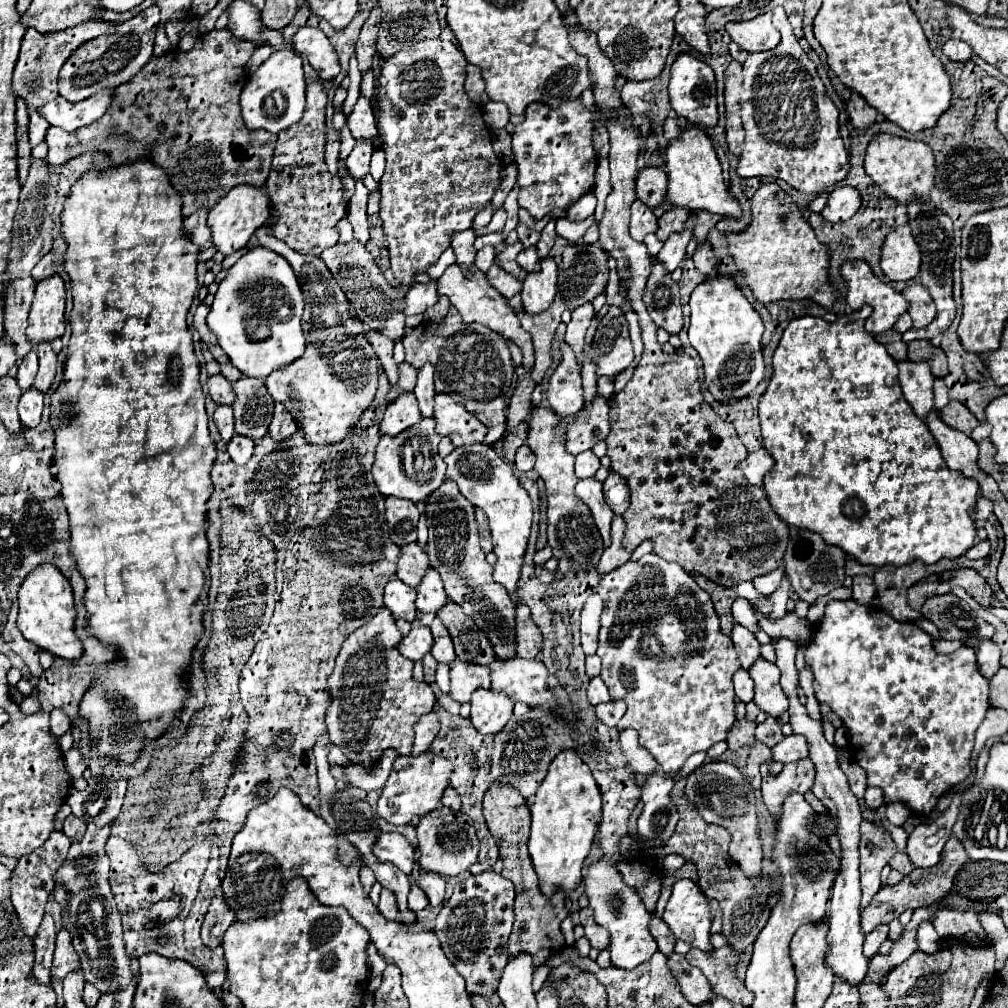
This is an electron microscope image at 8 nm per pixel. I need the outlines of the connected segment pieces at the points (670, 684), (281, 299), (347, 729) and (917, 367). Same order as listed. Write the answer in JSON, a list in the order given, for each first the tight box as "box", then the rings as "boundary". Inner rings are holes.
[{"box":[598,553,740,775],"boundary":[[[646,553],[642,559],[638,561],[628,561],[616,569],[612,569],[610,573],[602,575],[600,583],[598,583],[598,595],[604,599],[604,611],[602,611],[602,619],[600,619],[600,645],[598,645],[598,657],[602,659],[602,681],[606,683],[608,691],[610,691],[610,697],[612,699],[622,699],[626,701],[628,709],[624,713],[624,717],[618,721],[616,729],[618,731],[624,731],[624,729],[636,729],[638,731],[638,743],[650,751],[650,755],[656,759],[656,763],[660,765],[660,769],[670,775],[670,773],[676,773],[684,761],[692,755],[692,753],[698,753],[698,751],[708,751],[714,743],[718,741],[724,741],[726,739],[726,733],[730,731],[730,727],[734,725],[736,721],[736,715],[734,715],[734,689],[732,689],[732,675],[734,671],[740,667],[738,663],[738,657],[736,657],[736,651],[734,651],[734,645],[732,645],[732,639],[728,635],[722,633],[720,629],[720,621],[718,621],[718,615],[712,607],[712,601],[710,601],[710,595],[706,591],[702,591],[694,577],[690,573],[686,573],[678,563],[668,563],[664,559],[660,559],[656,553]]]},{"box":[208,247,304,379],"boundary":[[[254,247],[248,249],[220,281],[208,313],[208,327],[216,333],[218,345],[230,357],[230,363],[238,367],[244,377],[264,379],[270,371],[292,363],[304,353],[304,331],[300,327],[302,309],[302,291],[290,263],[270,249]]]},{"box":[326,607,436,767],"boundary":[[[380,607],[378,613],[360,629],[356,629],[344,641],[338,657],[336,667],[330,675],[330,691],[332,691],[332,705],[326,715],[326,727],[330,741],[342,749],[342,753],[354,761],[362,763],[364,767],[372,767],[374,761],[382,755],[384,749],[396,749],[400,755],[410,755],[412,741],[414,741],[414,723],[432,711],[436,703],[432,689],[428,683],[416,683],[412,677],[414,663],[400,655],[398,639],[402,633],[398,631],[392,613],[386,607]]]},{"box":[898,361,934,419],"boundary":[[[898,361],[900,369],[900,385],[906,401],[912,405],[914,413],[920,415],[920,419],[926,419],[926,415],[934,409],[934,375],[930,367],[924,361]]]}]

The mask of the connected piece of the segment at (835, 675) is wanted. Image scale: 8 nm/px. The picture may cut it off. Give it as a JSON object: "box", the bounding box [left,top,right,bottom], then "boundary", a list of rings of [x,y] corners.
{"box":[802,599,990,815],"boundary":[[[854,599],[830,601],[826,605],[824,617],[812,627],[812,631],[814,633],[810,635],[810,641],[806,645],[802,645],[802,651],[804,651],[804,659],[806,659],[808,667],[814,673],[816,699],[822,705],[828,705],[842,719],[844,727],[850,731],[848,751],[850,751],[852,759],[866,771],[868,787],[880,787],[882,789],[884,805],[904,803],[912,813],[928,815],[936,807],[936,803],[938,803],[942,793],[946,793],[948,789],[952,789],[954,785],[962,783],[968,777],[968,773],[970,773],[970,753],[972,753],[972,747],[974,747],[974,733],[980,727],[980,723],[982,723],[982,719],[984,719],[984,715],[986,715],[986,711],[990,707],[990,701],[988,701],[988,679],[978,671],[974,651],[970,647],[960,647],[960,649],[956,649],[950,655],[936,653],[936,649],[932,645],[932,637],[926,631],[922,631],[916,623],[912,623],[912,621],[906,621],[906,623],[896,621],[888,613],[884,613],[880,609],[874,609],[874,607],[860,605]]]}

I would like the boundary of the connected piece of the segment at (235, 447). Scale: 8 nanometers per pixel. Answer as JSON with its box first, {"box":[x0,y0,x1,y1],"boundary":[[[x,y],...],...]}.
{"box":[228,435,254,465],"boundary":[[[234,435],[228,443],[228,453],[236,465],[244,465],[252,457],[252,451],[254,451],[254,441],[242,435]]]}

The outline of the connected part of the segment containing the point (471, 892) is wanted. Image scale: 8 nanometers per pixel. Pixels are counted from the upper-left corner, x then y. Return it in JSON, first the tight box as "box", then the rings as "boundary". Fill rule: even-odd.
{"box":[434,873,514,995],"boundary":[[[480,873],[474,877],[468,877],[466,881],[456,883],[452,897],[442,905],[434,933],[440,939],[440,947],[446,953],[446,957],[454,963],[456,971],[466,979],[468,993],[480,993],[480,995],[492,995],[498,987],[498,975],[502,973],[502,965],[506,965],[508,955],[508,937],[514,923],[514,885],[510,879],[504,879],[498,873]]]}

